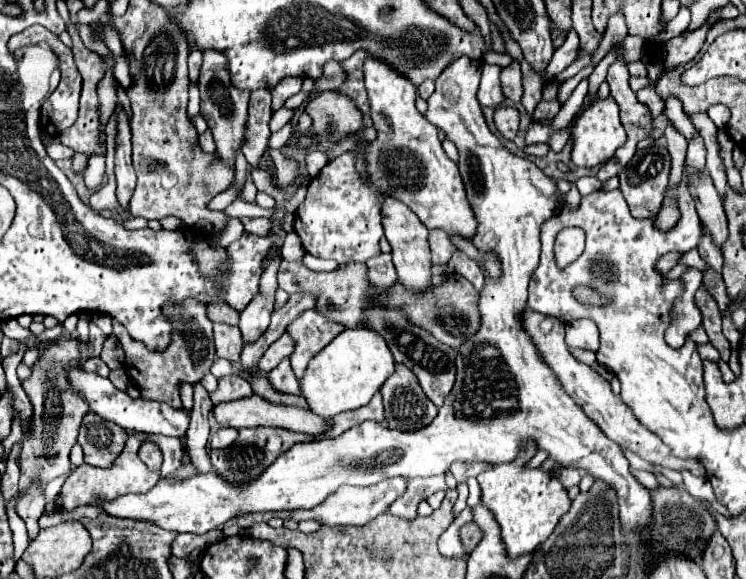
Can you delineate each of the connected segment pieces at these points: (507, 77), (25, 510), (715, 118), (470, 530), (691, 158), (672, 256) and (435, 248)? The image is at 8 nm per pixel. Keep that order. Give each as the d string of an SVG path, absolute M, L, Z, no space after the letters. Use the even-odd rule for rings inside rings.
M512 62L500 74L502 92L512 102L520 102L520 98L522 98L522 82L520 80L522 80L522 72L520 72L520 66L516 62Z
M34 482L28 486L28 490L24 494L18 494L14 506L16 506L16 514L26 522L28 526L28 534L32 534L30 538L34 538L34 534L40 531L38 520L44 512L44 492L40 482Z
M714 104L714 106L710 106L706 114L710 116L710 120L712 120L718 128L724 128L726 122L730 120L730 110L728 110L724 104Z
M472 521L461 528L460 537L468 552L471 553L481 540L482 532L477 524Z
M700 134L694 136L694 140L688 144L688 154L686 154L686 166L688 170L704 170L704 162L706 162L706 148L702 146L702 138Z
M670 252L665 254L657 261L656 269L663 275L667 274L678 264L680 256L682 256L682 253L679 252Z
M432 230L432 262L434 264L448 264L452 252L456 252L456 246L442 230Z

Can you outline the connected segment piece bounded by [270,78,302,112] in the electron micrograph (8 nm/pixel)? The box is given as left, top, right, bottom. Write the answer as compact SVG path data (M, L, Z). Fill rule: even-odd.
M282 78L282 82L278 82L270 92L272 92L272 110L276 112L278 108L284 106L284 102L300 92L300 84L302 78Z

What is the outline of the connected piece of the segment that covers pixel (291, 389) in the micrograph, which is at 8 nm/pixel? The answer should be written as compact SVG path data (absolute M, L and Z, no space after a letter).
M286 358L286 362L280 362L274 372L270 372L268 376L270 386L280 392L280 394L300 394L298 390L298 380L294 378L294 372L290 370L290 360Z

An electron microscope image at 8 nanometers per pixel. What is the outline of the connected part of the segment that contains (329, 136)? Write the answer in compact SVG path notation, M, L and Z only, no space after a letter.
M320 92L318 98L306 102L306 112L312 116L312 134L318 140L316 148L322 152L344 136L356 134L362 126L360 110L338 92Z

